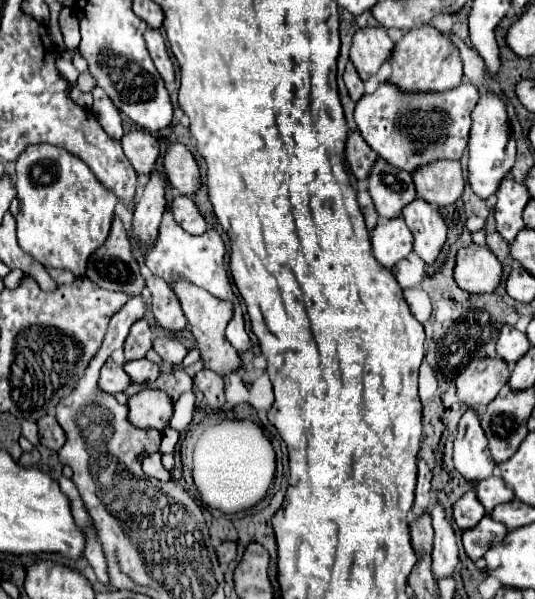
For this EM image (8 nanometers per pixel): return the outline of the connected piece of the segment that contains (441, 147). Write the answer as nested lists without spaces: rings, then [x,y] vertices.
[[[382,83],[372,95],[364,95],[356,103],[354,119],[366,143],[382,159],[398,169],[414,171],[434,159],[460,159],[468,145],[470,113],[478,97],[478,89],[470,83],[432,95],[404,95],[390,83]]]

